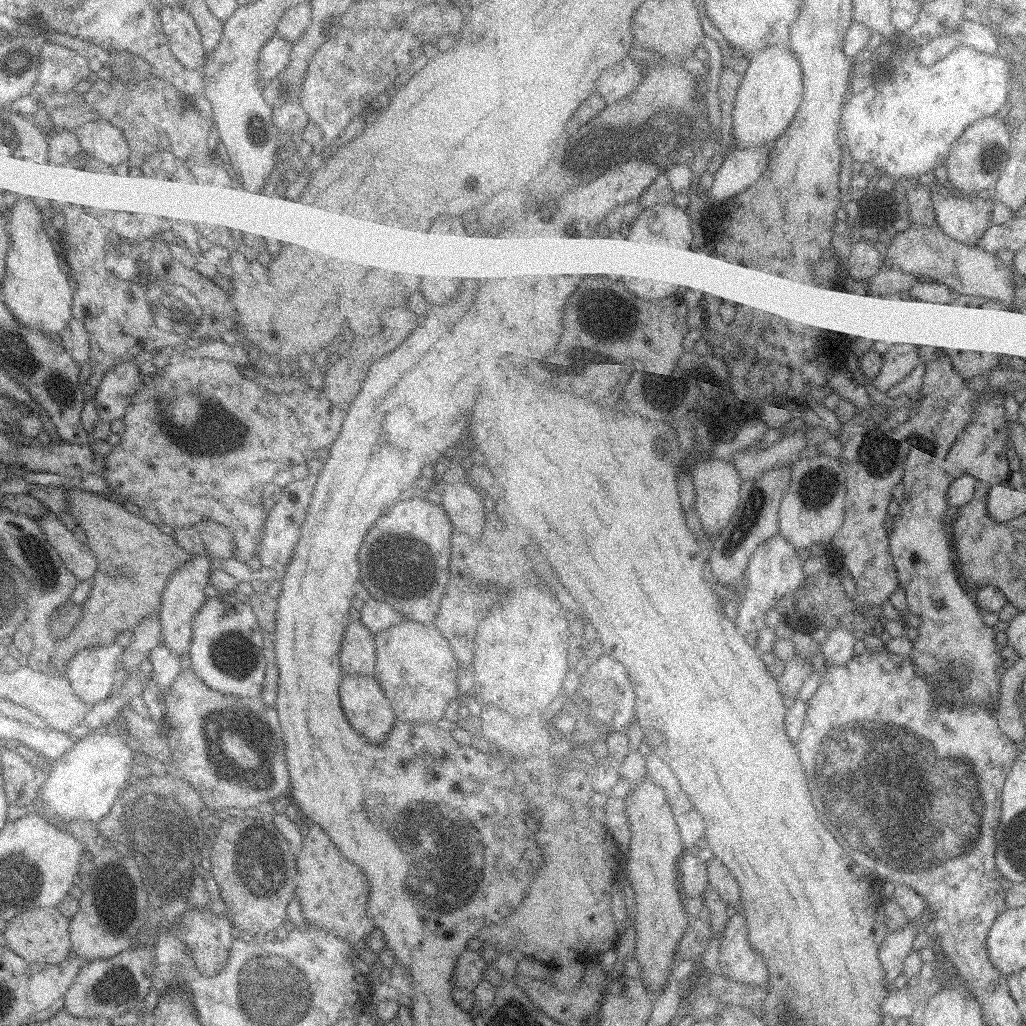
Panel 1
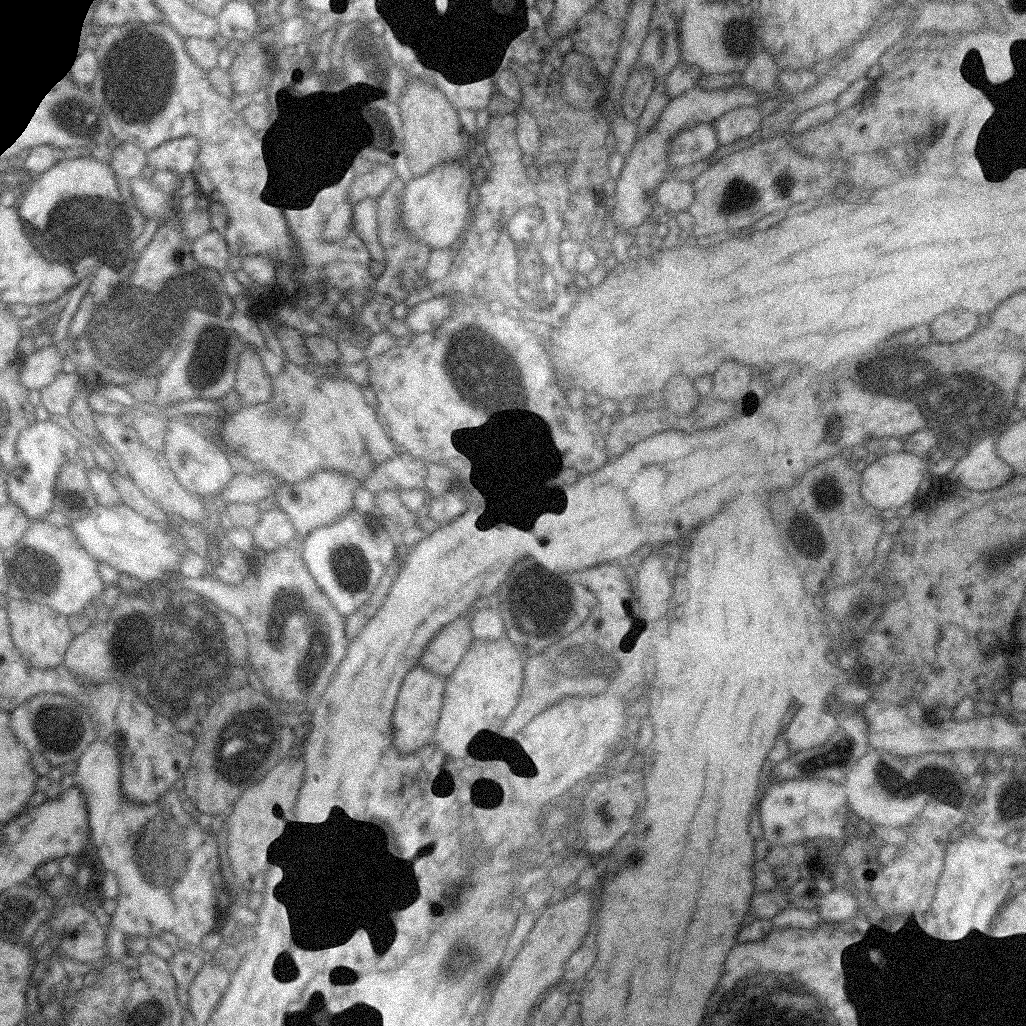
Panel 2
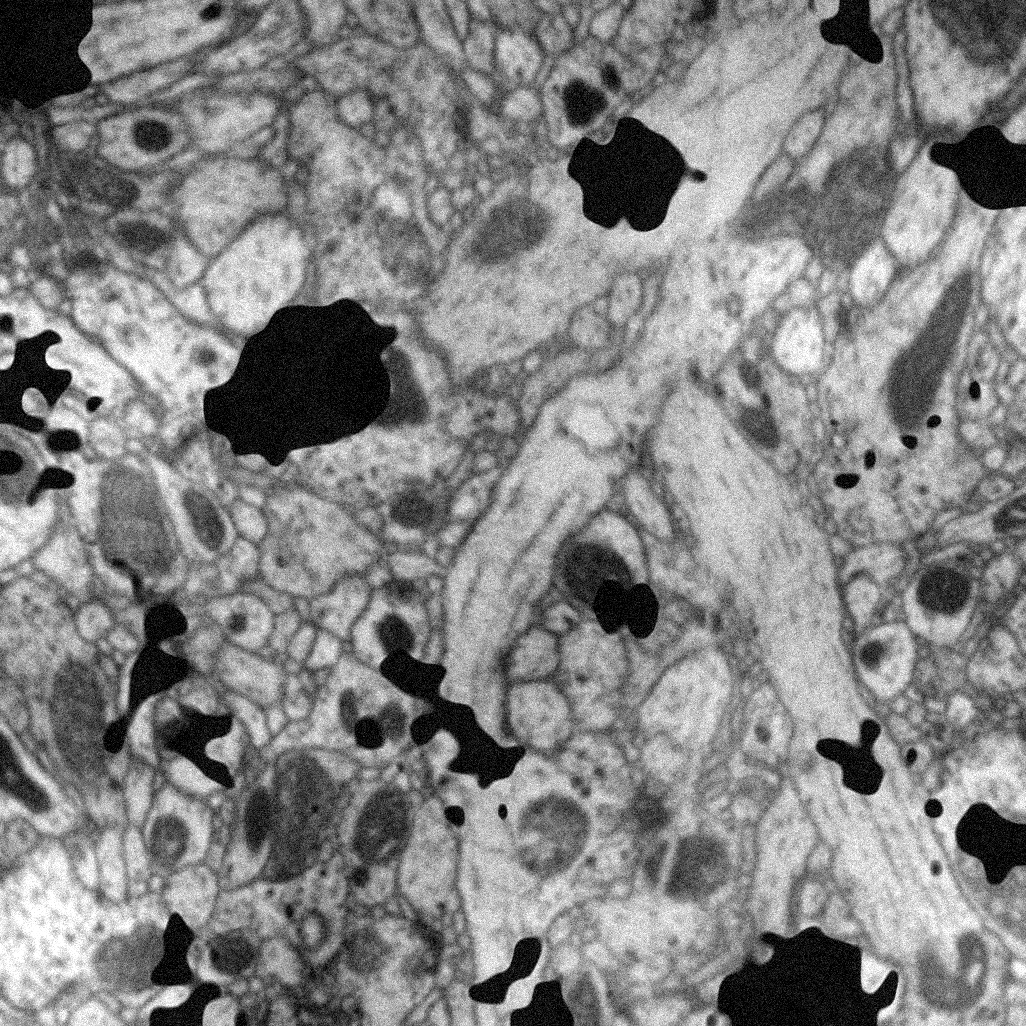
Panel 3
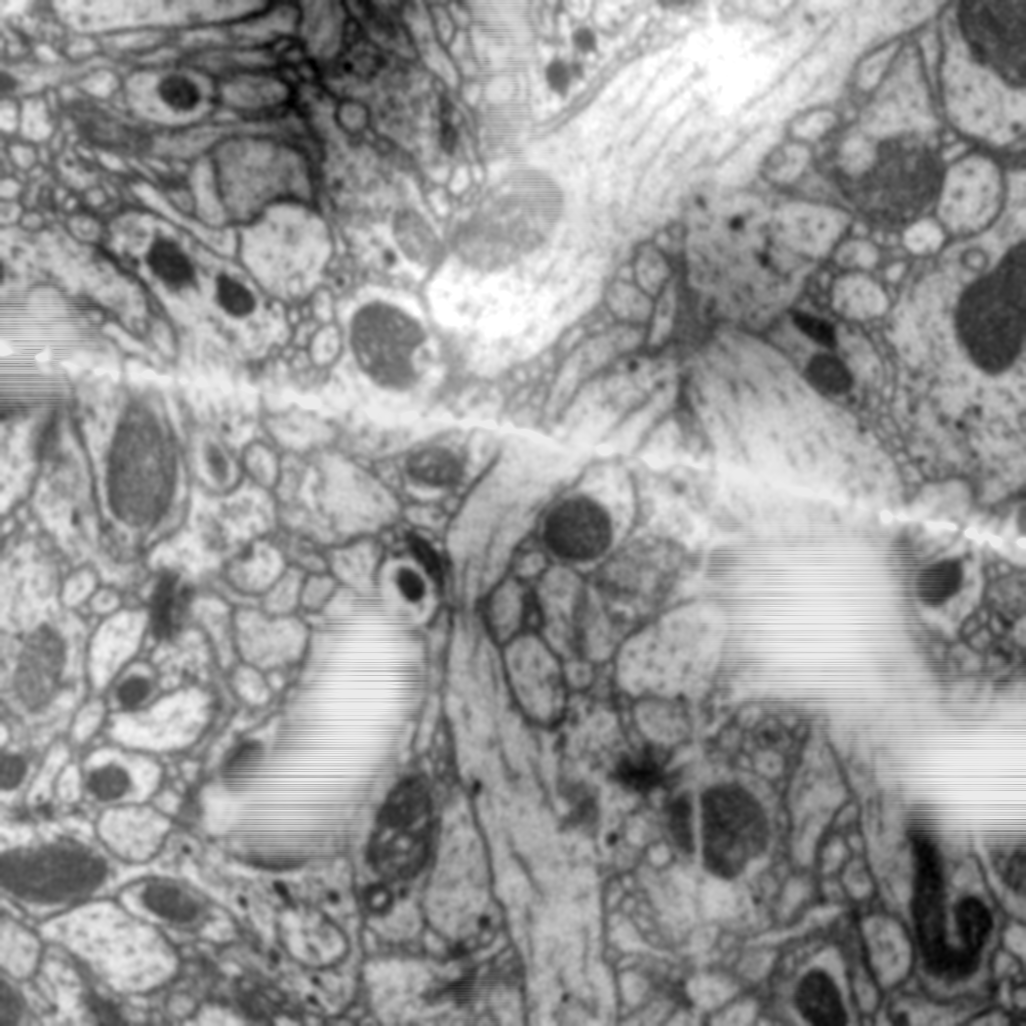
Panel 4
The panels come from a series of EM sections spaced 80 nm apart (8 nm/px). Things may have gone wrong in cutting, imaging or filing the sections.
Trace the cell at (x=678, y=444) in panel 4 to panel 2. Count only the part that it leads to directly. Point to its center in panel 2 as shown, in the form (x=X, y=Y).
(x=653, y=590)

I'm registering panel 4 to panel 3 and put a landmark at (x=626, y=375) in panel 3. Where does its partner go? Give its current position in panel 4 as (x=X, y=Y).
(x=672, y=338)

